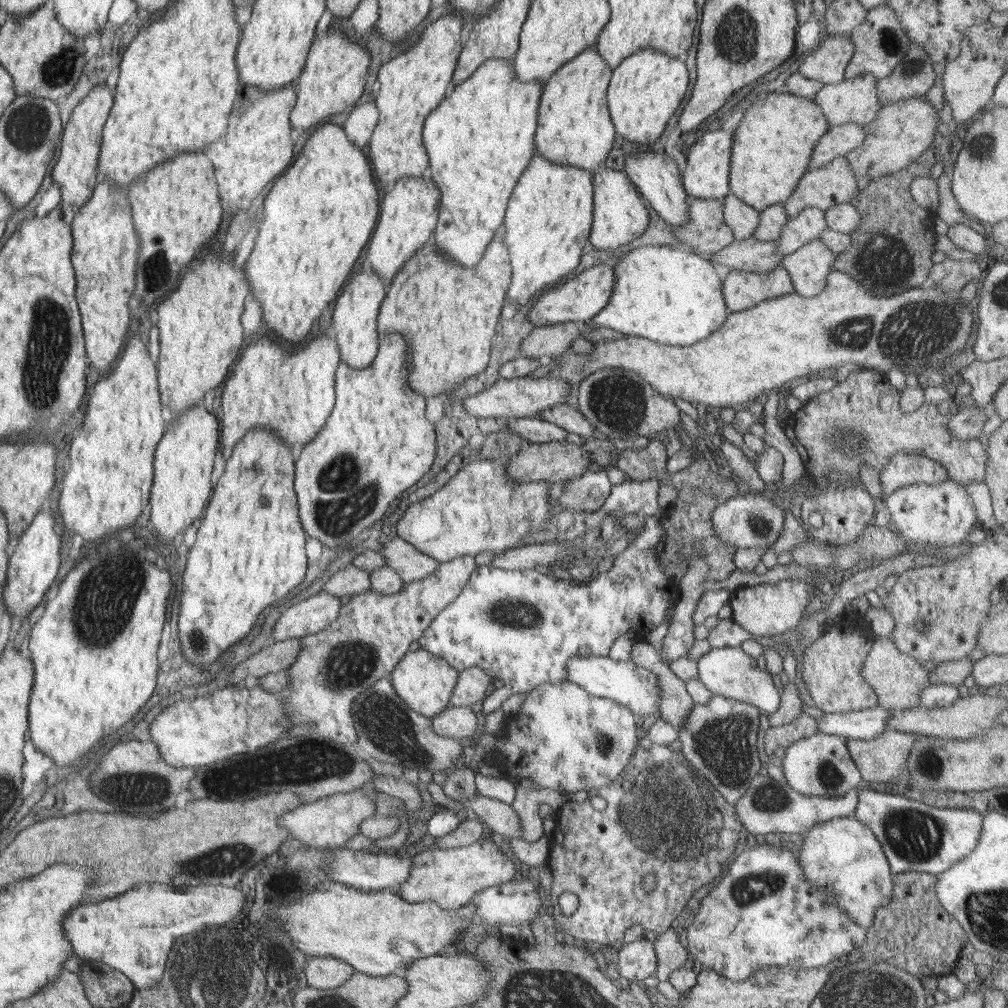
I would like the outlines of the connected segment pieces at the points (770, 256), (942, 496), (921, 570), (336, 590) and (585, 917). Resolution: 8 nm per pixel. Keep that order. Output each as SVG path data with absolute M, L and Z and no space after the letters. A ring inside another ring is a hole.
M748 238L742 241L734 240L711 255L710 264L721 264L730 271L744 270L744 272L770 273L780 266L783 256L776 254L776 241L760 241Z
M952 480L929 485L918 483L899 488L885 498L891 515L891 527L914 544L930 544L930 546L954 546L962 544L972 530L981 522L974 512L974 501L966 491L966 485L954 484Z
M963 556L945 565L914 566L899 575L885 599L885 608L892 614L896 624L890 638L896 643L898 650L922 662L927 660L941 664L968 657L969 653L977 648L981 624L992 606L990 594L1003 580L998 580L996 576L992 578L986 574L978 574L980 570L974 570L974 566L976 566L974 562L968 563L967 557Z
M354 564L346 565L330 577L322 591L337 597L366 593L371 588L370 573Z
M653 746L649 751L639 749L631 756L629 764L624 768L624 771L618 776L617 780L614 780L612 784L606 785L598 789L592 789L590 796L582 802L567 800L555 815L556 826L552 828L553 834L550 842L550 852L548 866L553 876L550 893L546 896L547 904L549 905L549 912L558 921L558 924L563 929L569 940L584 940L587 942L598 942L603 946L618 945L626 932L627 928L632 925L642 925L645 928L645 932L653 930L656 938L661 933L668 929L672 922L678 918L678 915L686 907L686 903L690 900L694 891L712 882L722 869L722 865L726 862L730 856L735 852L738 847L742 846L743 840L743 824L740 819L737 819L735 815L735 806L726 802L726 799L722 797L722 793L718 792L718 789L712 786L704 776L699 775L686 762L684 756L678 752L674 752L674 748L668 748L666 746ZM602 796L606 800L606 809L598 811L592 806L591 797ZM649 872L654 872L657 883L656 889L651 893L646 893L642 888L642 878ZM564 892L573 892L578 896L579 906L578 909L571 916L566 916L560 911L560 905L558 905L558 897Z

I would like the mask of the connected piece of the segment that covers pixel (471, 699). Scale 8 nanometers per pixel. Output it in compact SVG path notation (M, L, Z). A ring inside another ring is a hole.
M470 667L460 671L457 686L451 694L450 705L470 707L484 701L490 684L493 684L491 676L480 667Z

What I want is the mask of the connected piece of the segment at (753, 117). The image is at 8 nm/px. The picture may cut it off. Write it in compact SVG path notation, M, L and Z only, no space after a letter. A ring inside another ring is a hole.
M764 90L762 93L761 101L747 102L742 106L745 115L733 134L729 172L731 193L757 211L788 200L798 181L810 169L814 147L830 127L818 103L796 98L792 94L772 94Z

